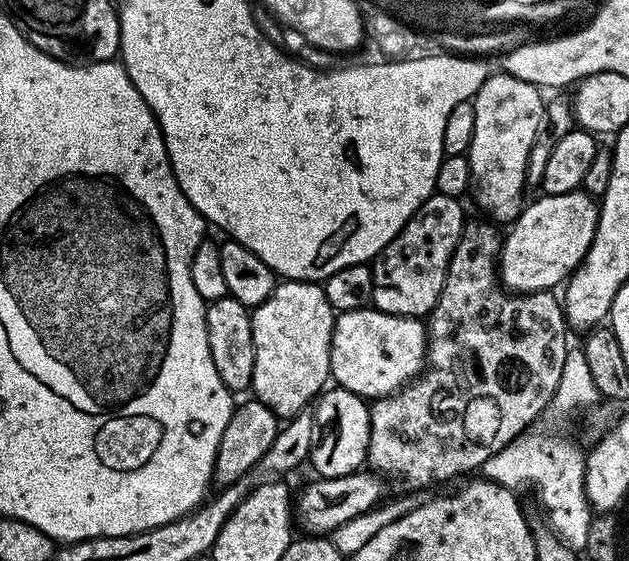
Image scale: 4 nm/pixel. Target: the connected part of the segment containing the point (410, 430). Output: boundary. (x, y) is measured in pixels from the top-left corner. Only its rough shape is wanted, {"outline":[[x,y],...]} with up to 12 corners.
{"outline":[[470,222],[427,366],[372,400],[368,466],[476,472],[545,412],[571,343]]}

